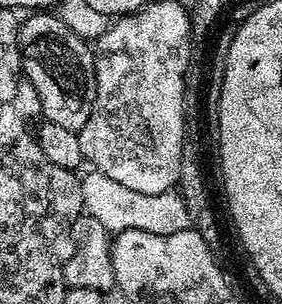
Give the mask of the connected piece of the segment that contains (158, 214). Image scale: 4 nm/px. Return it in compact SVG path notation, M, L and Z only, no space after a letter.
M95 170L89 171L88 177L80 180L80 189L84 199L84 212L98 218L102 226L110 234L126 230L149 231L150 234L168 235L189 227L188 207L179 191L173 190L162 194L138 194L138 190L130 190L130 186L122 186L122 182L114 182L114 178L106 178L106 174Z

